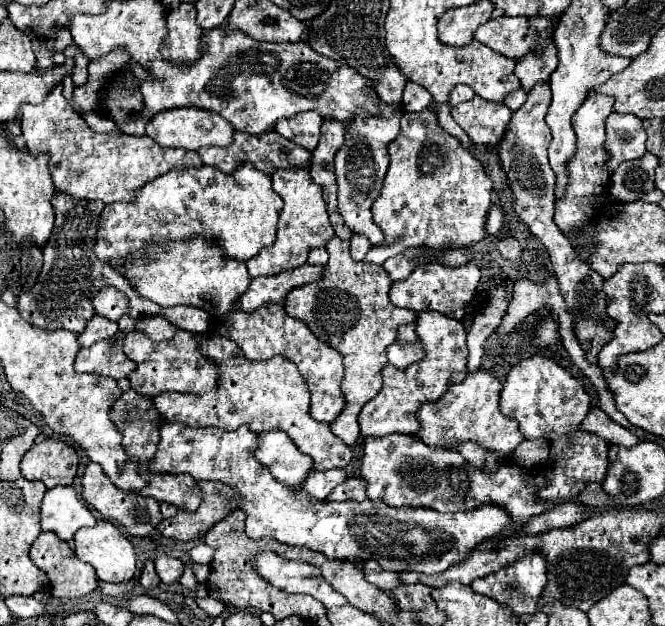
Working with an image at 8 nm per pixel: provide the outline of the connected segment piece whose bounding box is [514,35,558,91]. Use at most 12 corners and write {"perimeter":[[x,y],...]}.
{"perimeter":[[552,35],[542,51],[516,59],[516,77],[526,91],[548,81],[558,67]]}

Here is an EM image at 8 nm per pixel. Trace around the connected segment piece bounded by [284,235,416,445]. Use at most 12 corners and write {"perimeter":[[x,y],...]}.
{"perimeter":[[334,235],[322,279],[284,309],[342,355],[346,407],[332,433],[360,437],[386,347],[416,313],[390,303],[382,265]]}

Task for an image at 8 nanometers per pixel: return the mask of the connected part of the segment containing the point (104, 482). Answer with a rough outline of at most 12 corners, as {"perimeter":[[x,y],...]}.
{"perimeter":[[90,463],[82,497],[128,535],[148,537],[160,503],[120,491]]}

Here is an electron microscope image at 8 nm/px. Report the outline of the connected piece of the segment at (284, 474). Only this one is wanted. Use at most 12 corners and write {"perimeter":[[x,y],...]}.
{"perimeter":[[284,431],[260,433],[254,455],[296,487],[312,469]]}

